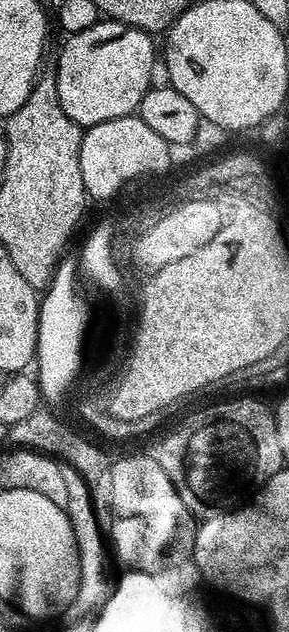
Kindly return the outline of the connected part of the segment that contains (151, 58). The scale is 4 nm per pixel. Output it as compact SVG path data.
M111 18L97 20L90 30L73 32L67 37L64 49L57 58L54 71L56 73L56 85L58 86L58 102L62 110L81 129L93 128L95 124L117 120L123 116L133 115L139 109L142 98L148 93L152 83L150 70L157 61L158 50L152 46L153 37L140 28L131 28Z

